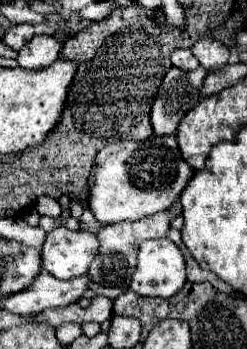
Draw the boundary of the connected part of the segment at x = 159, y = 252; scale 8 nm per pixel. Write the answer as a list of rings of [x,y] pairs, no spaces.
[[[159,238],[159,240],[145,240],[139,246],[139,256],[137,256],[137,270],[131,278],[131,286],[137,294],[141,296],[161,296],[169,298],[181,290],[185,284],[185,258],[181,250],[177,248],[175,242],[169,238]]]

